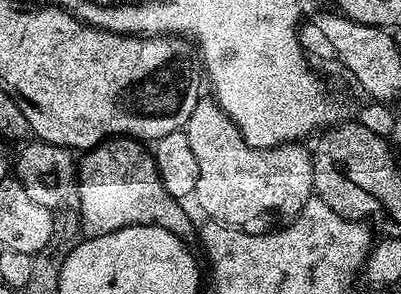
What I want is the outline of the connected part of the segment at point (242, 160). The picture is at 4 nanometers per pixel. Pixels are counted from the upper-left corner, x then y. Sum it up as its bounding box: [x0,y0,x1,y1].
[183,96,314,227]

